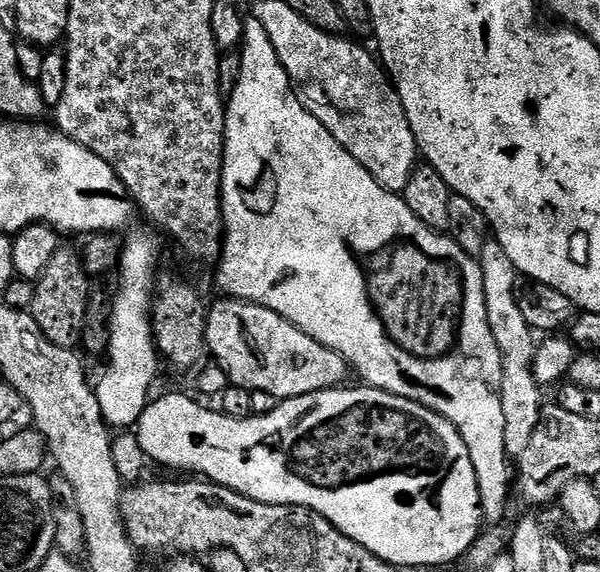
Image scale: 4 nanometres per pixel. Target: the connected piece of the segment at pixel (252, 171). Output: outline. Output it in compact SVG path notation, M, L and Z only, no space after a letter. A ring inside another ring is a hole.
M255 17L244 19L244 38L238 58L240 76L232 95L227 96L224 113L224 157L220 165L222 250L218 255L220 268L216 271L217 285L225 291L223 294L227 298L256 303L260 307L270 309L298 329L302 329L302 333L314 337L314 341L326 345L326 349L334 349L334 353L342 356L355 374L357 371L364 378L361 380L367 386L389 391L398 397L406 397L446 417L446 421L456 426L472 458L476 477L480 481L480 510L483 518L489 524L499 524L500 518L504 515L504 506L508 503L508 491L510 495L510 467L508 471L508 463L504 460L504 414L498 390L500 382L504 379L504 364L486 321L484 286L479 262L472 257L466 258L464 250L451 234L439 235L438 232L431 231L428 228L429 224L417 218L397 192L387 191L361 163L354 161L348 151L342 145L338 145L334 136L301 105L300 96L296 94L292 80L284 71L262 21Z

